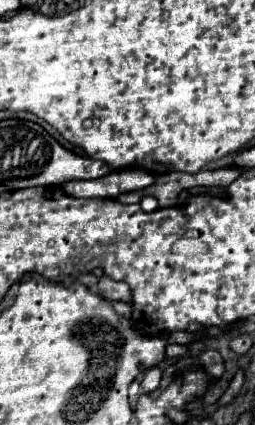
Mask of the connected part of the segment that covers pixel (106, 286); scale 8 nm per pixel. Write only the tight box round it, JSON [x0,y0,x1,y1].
[98,276,132,304]

